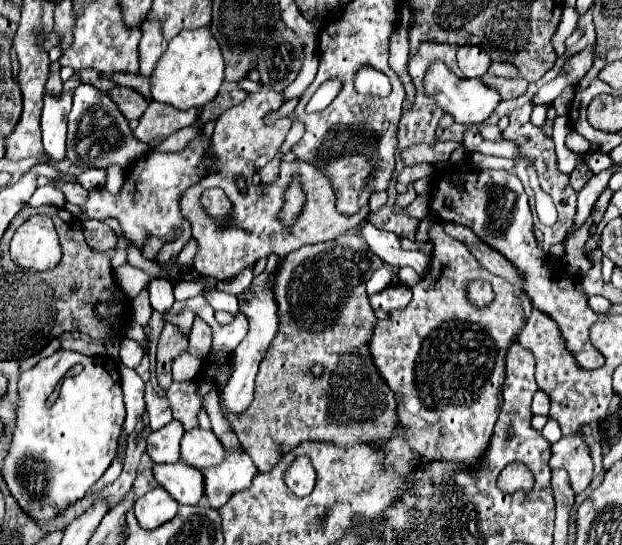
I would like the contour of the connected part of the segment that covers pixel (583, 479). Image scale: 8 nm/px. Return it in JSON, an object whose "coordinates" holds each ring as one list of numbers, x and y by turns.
{"coordinates":[[564,436,552,446,550,468,564,468,570,474,570,482,576,494,584,492,590,486,594,462,590,458,590,448,582,436]]}

